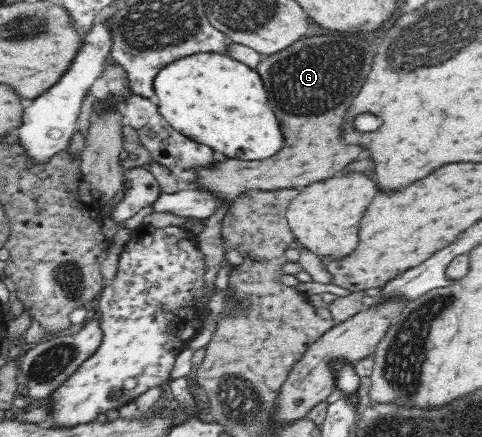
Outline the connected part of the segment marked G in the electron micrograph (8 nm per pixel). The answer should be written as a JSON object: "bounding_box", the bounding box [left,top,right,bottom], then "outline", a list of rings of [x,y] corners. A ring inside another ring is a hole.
{"bounding_box":[194,31,375,312],"outline":[[[335,31],[331,35],[303,36],[287,49],[265,57],[255,67],[263,79],[273,111],[281,121],[281,131],[285,133],[287,145],[281,155],[273,157],[273,161],[245,163],[229,159],[227,163],[217,163],[215,169],[197,169],[200,173],[197,187],[212,191],[223,198],[223,207],[207,219],[205,231],[194,238],[196,248],[204,257],[203,291],[194,299],[198,312],[207,309],[217,273],[225,259],[227,246],[220,231],[223,216],[227,213],[227,204],[248,189],[267,191],[302,188],[316,181],[338,176],[365,149],[361,145],[343,142],[341,135],[345,125],[345,113],[363,83],[367,81],[375,55],[375,47],[361,33]]]}

